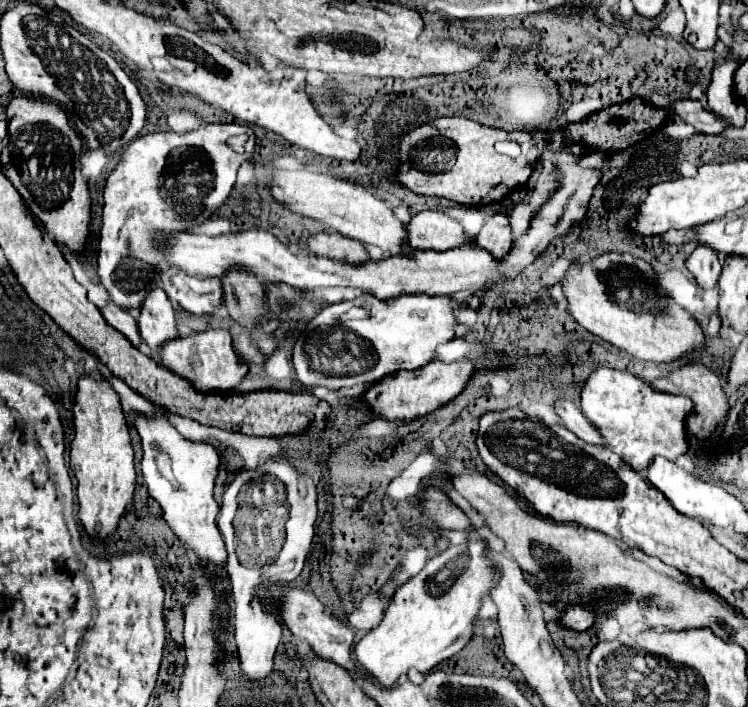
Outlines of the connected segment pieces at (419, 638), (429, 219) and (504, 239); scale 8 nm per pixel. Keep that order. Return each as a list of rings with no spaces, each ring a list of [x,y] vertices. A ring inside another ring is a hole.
[[[467,539],[463,545],[449,547],[441,555],[429,559],[415,577],[403,583],[385,609],[381,623],[355,643],[353,651],[359,667],[377,679],[379,685],[391,687],[405,677],[409,669],[427,673],[437,663],[459,653],[473,635],[471,627],[481,597],[499,577],[495,565],[485,561],[485,549],[485,539]]]
[[[441,211],[413,213],[403,225],[405,225],[405,231],[409,233],[411,249],[447,251],[447,249],[459,247],[461,243],[473,241],[463,235],[463,229],[457,221],[453,221]]]
[[[493,215],[481,233],[475,237],[475,245],[489,251],[497,261],[505,259],[511,249],[511,225],[507,215]]]

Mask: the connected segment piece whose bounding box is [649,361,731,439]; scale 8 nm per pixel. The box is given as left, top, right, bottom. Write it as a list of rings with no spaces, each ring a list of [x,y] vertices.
[[[689,361],[681,369],[671,371],[665,377],[659,377],[649,385],[653,385],[653,389],[657,389],[657,391],[665,391],[665,393],[671,393],[671,395],[685,395],[685,397],[689,397],[693,401],[693,413],[689,413],[689,417],[687,417],[687,429],[699,439],[707,439],[713,433],[713,429],[717,427],[717,423],[727,415],[727,411],[731,407],[729,399],[723,395],[721,379],[701,363],[697,365],[697,363]]]

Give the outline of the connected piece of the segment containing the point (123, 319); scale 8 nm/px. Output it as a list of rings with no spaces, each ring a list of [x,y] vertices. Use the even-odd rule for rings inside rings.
[[[107,305],[101,309],[101,315],[105,317],[105,321],[109,321],[109,325],[113,325],[113,329],[117,329],[121,335],[125,335],[135,347],[141,345],[137,321],[125,309],[121,309],[117,305]]]

